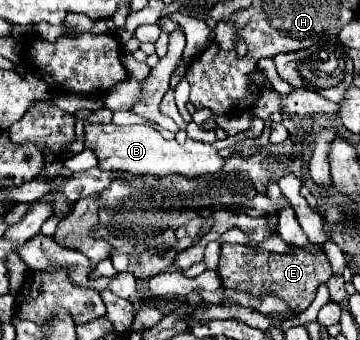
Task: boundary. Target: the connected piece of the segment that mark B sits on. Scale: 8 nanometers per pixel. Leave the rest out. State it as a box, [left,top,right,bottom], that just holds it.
[84,123,224,177]

